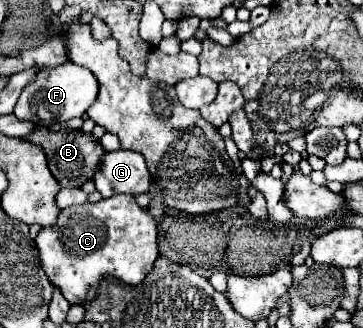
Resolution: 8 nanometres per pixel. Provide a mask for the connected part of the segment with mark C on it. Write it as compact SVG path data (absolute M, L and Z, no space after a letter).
M116 195L110 199L102 199L98 203L84 203L62 209L56 225L42 229L34 241L40 251L40 265L48 275L48 281L60 289L62 297L70 305L82 305L96 299L98 285L104 277L116 277L126 285L138 285L158 259L156 235L158 231L154 217L146 209L138 207L132 195Z

